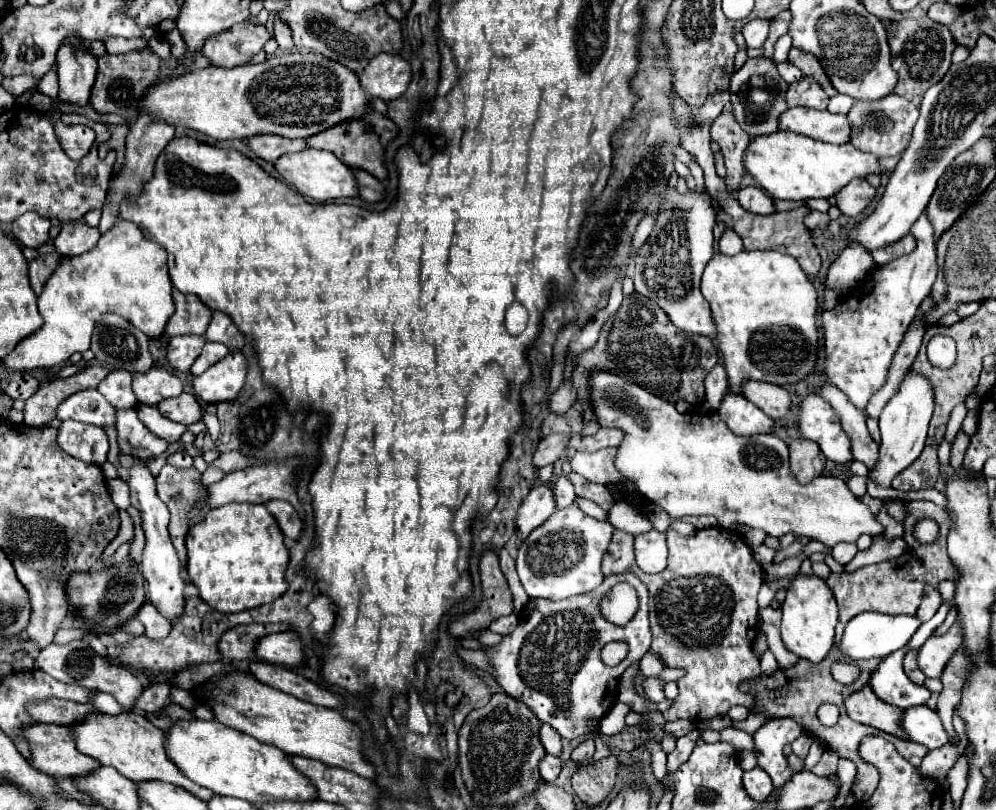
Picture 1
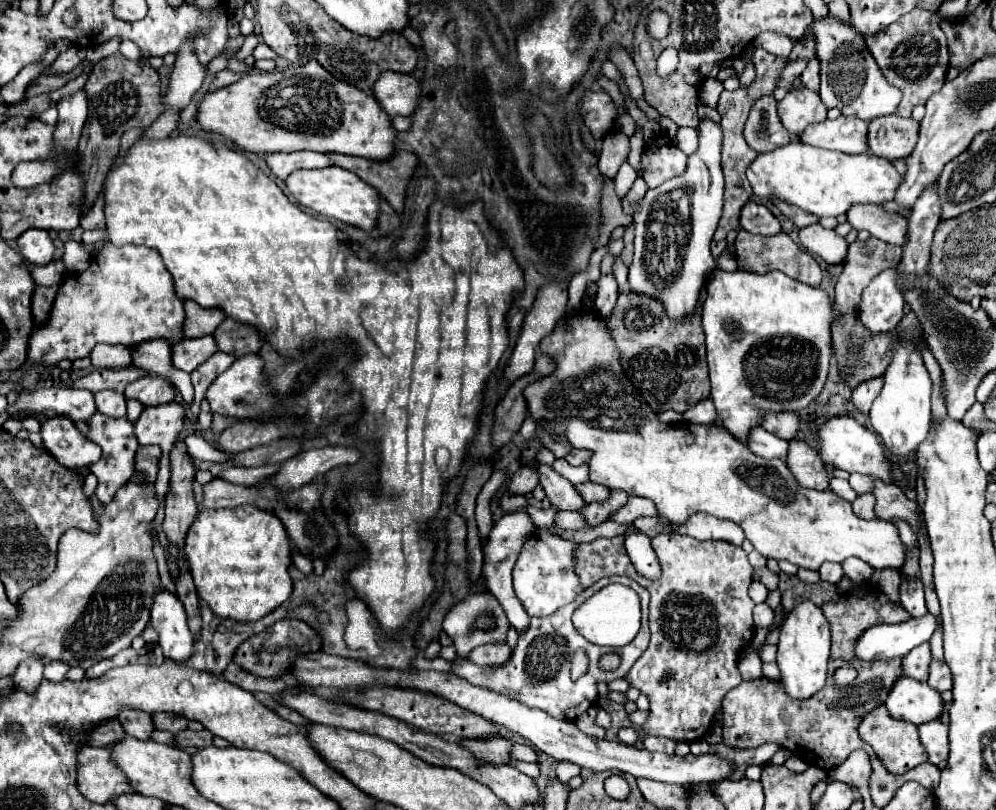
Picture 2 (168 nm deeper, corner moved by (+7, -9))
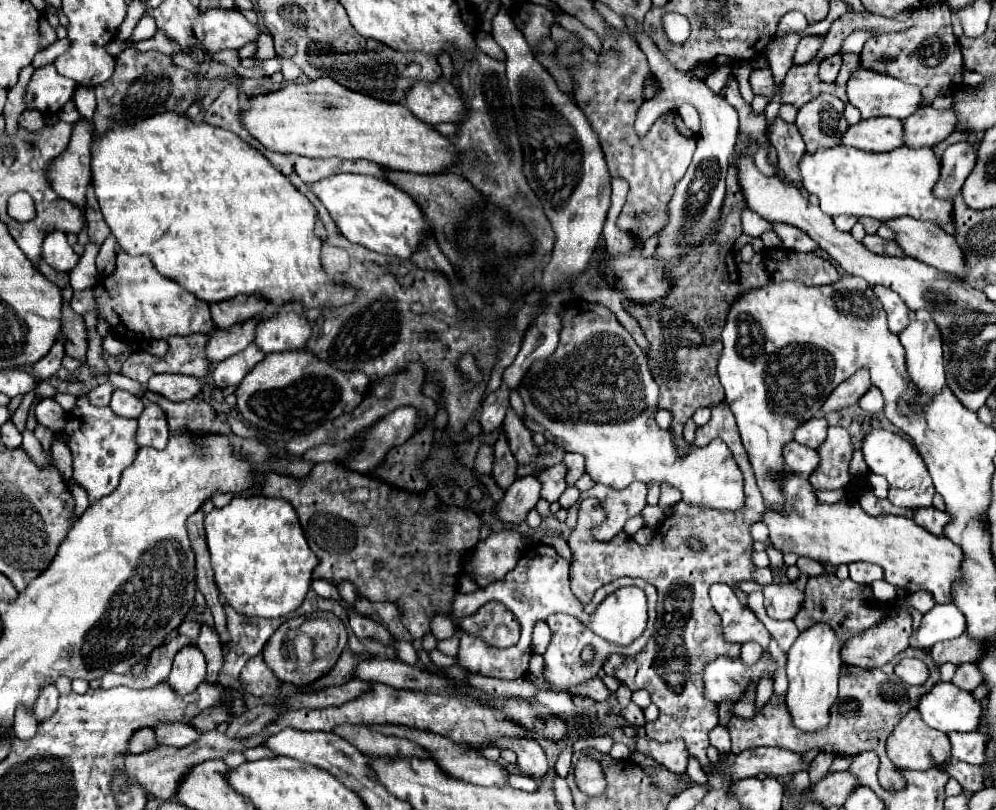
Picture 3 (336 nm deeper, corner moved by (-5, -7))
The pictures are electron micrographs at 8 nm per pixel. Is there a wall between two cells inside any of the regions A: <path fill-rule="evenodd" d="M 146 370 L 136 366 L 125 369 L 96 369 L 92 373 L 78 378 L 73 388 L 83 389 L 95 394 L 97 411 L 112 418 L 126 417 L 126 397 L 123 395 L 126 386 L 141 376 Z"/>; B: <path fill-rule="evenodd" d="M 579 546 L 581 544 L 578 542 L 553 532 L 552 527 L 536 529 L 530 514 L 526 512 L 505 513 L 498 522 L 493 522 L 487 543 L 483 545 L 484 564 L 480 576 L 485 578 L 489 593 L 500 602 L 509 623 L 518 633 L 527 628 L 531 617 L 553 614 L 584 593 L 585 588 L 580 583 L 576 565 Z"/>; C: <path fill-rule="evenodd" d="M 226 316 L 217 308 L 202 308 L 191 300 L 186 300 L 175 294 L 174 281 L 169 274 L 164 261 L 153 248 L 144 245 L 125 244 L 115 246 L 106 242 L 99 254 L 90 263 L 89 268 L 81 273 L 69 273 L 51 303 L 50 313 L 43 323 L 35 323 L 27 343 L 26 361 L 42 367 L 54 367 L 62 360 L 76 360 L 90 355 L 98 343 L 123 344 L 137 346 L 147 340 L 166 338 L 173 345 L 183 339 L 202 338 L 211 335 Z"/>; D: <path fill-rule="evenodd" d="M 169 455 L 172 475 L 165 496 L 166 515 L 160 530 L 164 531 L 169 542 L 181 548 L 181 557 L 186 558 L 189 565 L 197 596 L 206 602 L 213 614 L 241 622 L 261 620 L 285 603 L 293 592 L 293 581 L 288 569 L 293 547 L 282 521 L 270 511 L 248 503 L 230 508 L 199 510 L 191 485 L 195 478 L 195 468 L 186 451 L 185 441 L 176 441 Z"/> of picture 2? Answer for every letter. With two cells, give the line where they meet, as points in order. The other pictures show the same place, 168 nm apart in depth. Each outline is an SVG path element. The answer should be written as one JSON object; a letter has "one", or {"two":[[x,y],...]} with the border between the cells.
{"A":{"two":[[122,393],[107,388],[101,389],[95,395]]},"B":{"two":[[536,530],[521,547],[511,569],[513,591],[521,606],[530,617]]},"C":{"two":[[183,298],[184,316],[181,324],[183,338]]},"D":{"two":[[200,510],[189,525],[182,542],[182,551],[185,557]]}}

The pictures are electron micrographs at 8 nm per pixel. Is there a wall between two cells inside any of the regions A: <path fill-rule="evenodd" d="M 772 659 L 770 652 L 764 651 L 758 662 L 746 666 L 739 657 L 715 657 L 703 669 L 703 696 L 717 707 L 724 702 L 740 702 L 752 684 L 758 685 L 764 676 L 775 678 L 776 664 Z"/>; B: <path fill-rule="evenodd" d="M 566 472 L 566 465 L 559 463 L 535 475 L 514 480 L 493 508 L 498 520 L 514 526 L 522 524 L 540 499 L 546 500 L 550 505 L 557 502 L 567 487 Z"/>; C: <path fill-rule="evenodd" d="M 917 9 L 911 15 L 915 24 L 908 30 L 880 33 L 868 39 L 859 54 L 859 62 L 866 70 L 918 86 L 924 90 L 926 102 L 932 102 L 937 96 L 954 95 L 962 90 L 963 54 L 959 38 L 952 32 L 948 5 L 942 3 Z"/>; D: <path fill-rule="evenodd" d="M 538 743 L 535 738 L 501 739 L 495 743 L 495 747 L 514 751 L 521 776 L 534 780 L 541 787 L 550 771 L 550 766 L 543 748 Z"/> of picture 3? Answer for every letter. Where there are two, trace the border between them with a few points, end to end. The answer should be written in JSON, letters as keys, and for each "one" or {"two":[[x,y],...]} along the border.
{"A":"one","B":{"two":[[535,475],[535,478],[541,484],[538,492],[541,498]]},"C":"one","D":"one"}

